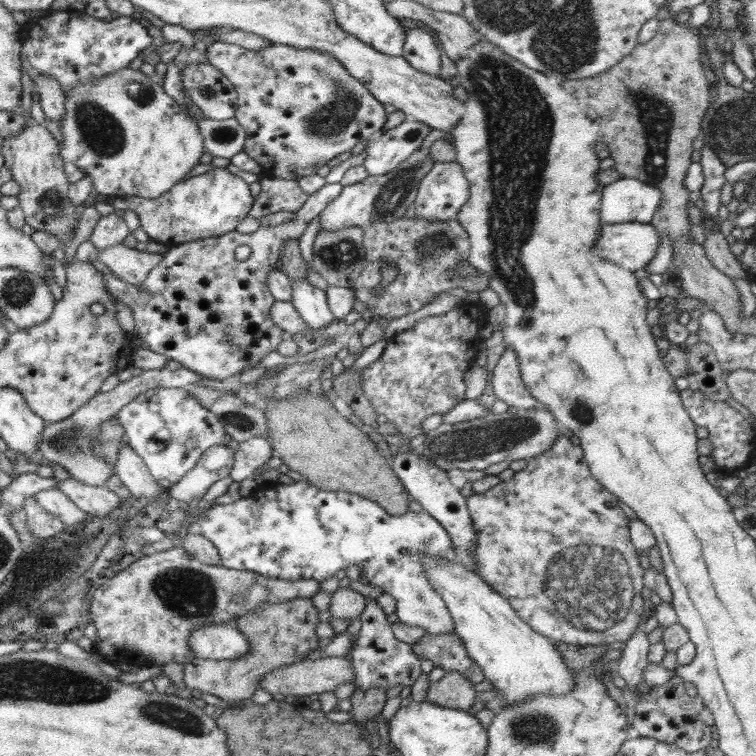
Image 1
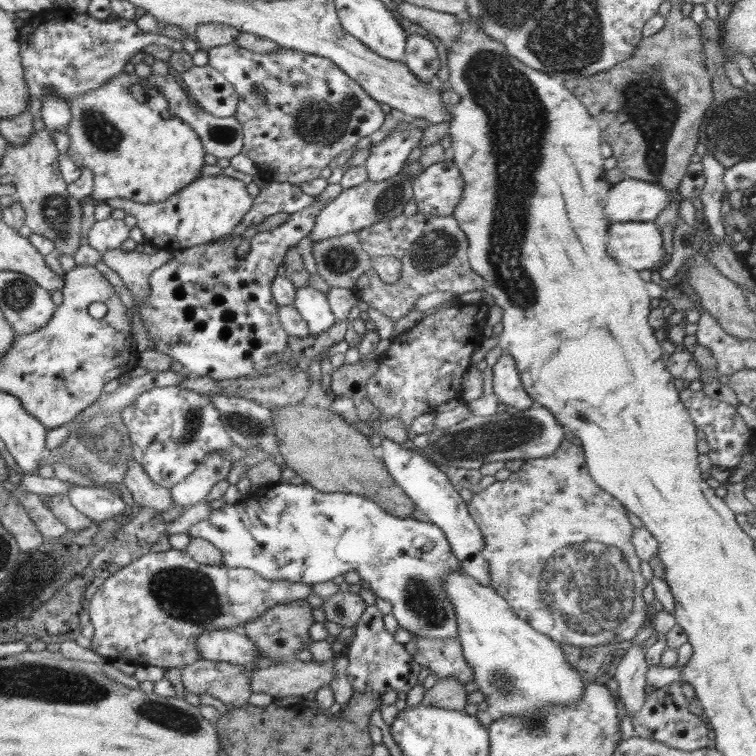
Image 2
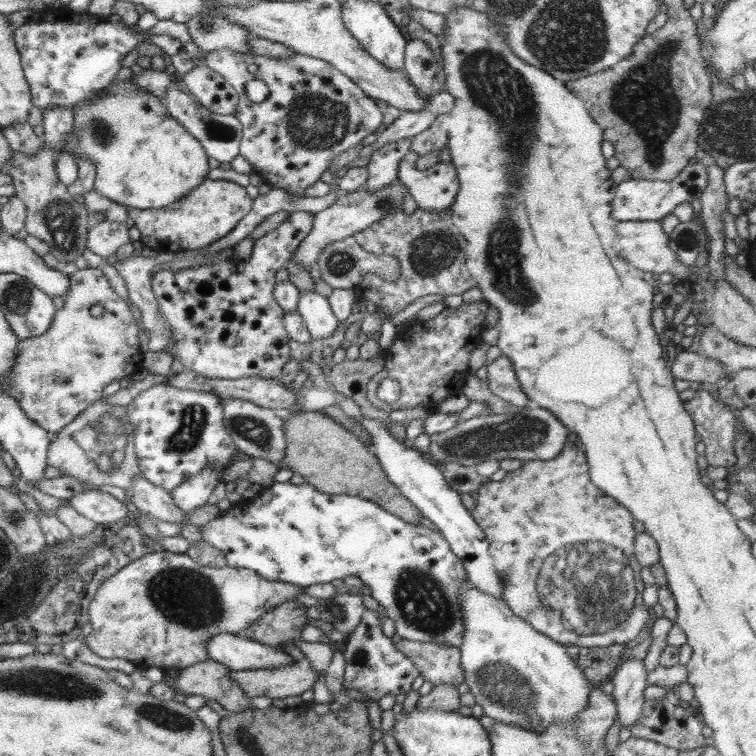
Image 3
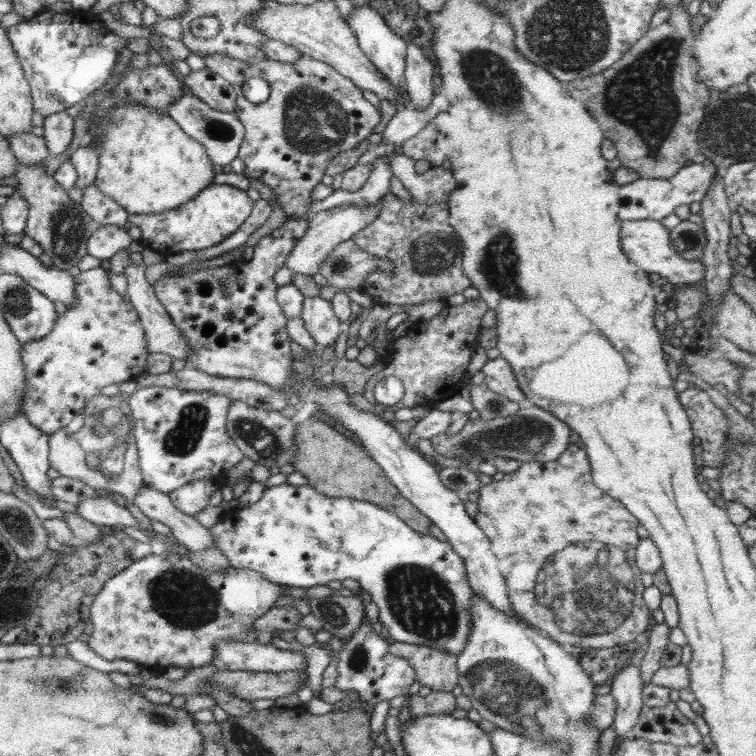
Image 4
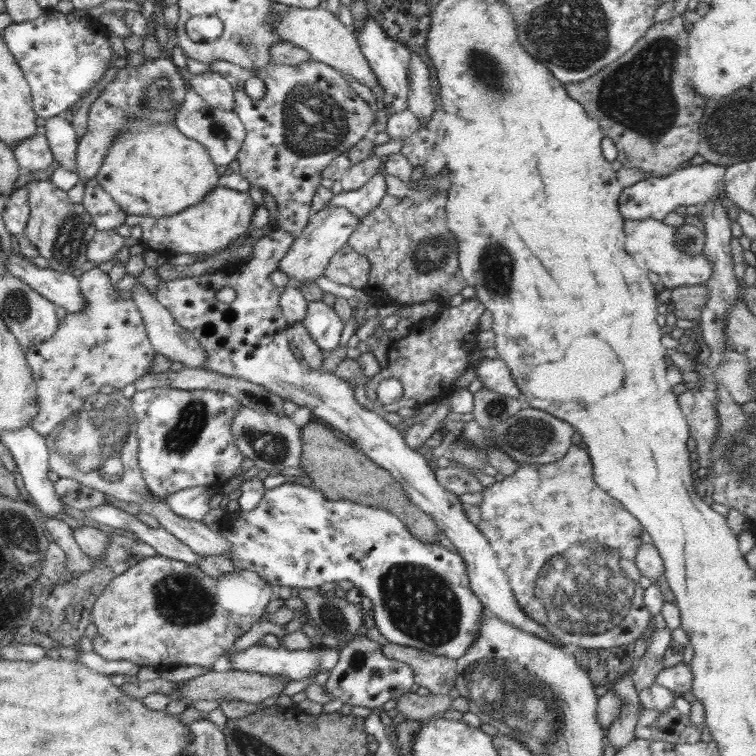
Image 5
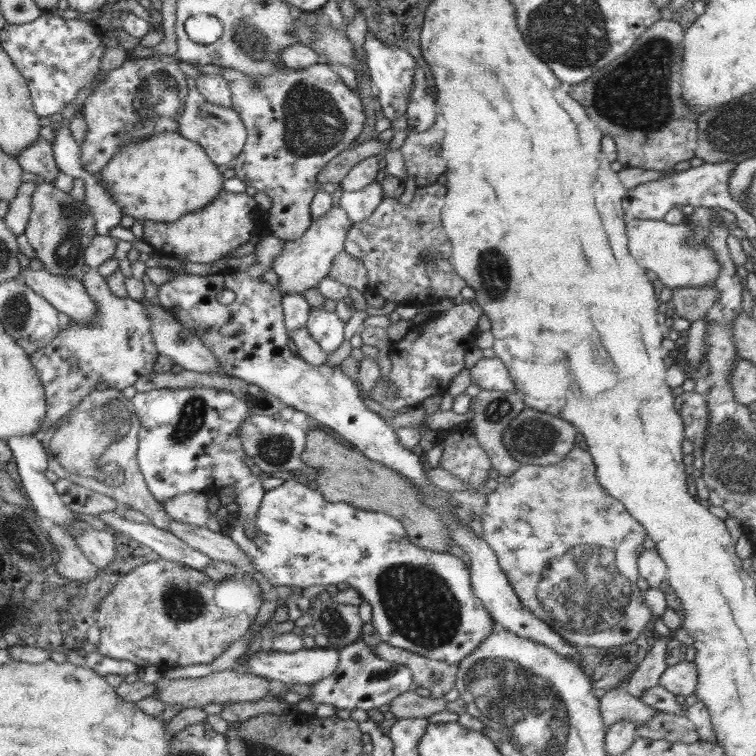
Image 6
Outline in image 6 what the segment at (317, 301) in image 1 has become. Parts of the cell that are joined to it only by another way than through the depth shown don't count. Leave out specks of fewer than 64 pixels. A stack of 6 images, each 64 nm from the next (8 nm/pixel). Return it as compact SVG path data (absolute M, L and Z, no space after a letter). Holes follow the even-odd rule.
M323 306L311 307L305 328L321 349L328 354L338 350L344 340L345 323L335 312L325 310Z

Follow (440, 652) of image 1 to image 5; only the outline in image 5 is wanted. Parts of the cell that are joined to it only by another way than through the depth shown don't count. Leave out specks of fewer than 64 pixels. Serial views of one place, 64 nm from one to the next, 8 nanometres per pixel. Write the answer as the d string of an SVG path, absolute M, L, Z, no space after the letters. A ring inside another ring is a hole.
M390 642L382 645L382 653L408 664L413 669L415 683L425 686L433 695L448 695L455 687L457 665L452 658Z

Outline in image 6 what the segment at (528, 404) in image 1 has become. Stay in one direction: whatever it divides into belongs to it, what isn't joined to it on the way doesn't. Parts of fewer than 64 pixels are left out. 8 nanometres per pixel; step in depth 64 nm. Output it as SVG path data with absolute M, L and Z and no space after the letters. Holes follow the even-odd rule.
M483 357L470 368L470 374L472 383L478 384L481 389L517 392L508 369L498 357Z

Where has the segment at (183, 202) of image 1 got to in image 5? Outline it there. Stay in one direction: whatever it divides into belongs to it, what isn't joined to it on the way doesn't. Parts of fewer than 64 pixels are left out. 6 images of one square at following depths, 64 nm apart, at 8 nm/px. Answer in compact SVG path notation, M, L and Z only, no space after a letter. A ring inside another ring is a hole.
M217 186L200 203L170 216L149 217L144 215L127 215L125 224L130 227L140 226L142 237L140 242L158 252L162 258L174 255L189 254L206 255L206 258L226 249L236 237L246 233L252 213L257 204L248 192L238 192L230 188Z

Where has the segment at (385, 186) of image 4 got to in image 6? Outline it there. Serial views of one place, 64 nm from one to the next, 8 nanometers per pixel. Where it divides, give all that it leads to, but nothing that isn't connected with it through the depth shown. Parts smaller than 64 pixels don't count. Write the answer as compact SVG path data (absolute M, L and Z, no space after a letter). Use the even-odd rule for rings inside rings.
M376 174L374 182L368 184L363 190L343 191L340 200L338 200L338 206L346 211L352 222L362 222L368 218L385 197L380 177L381 175Z

